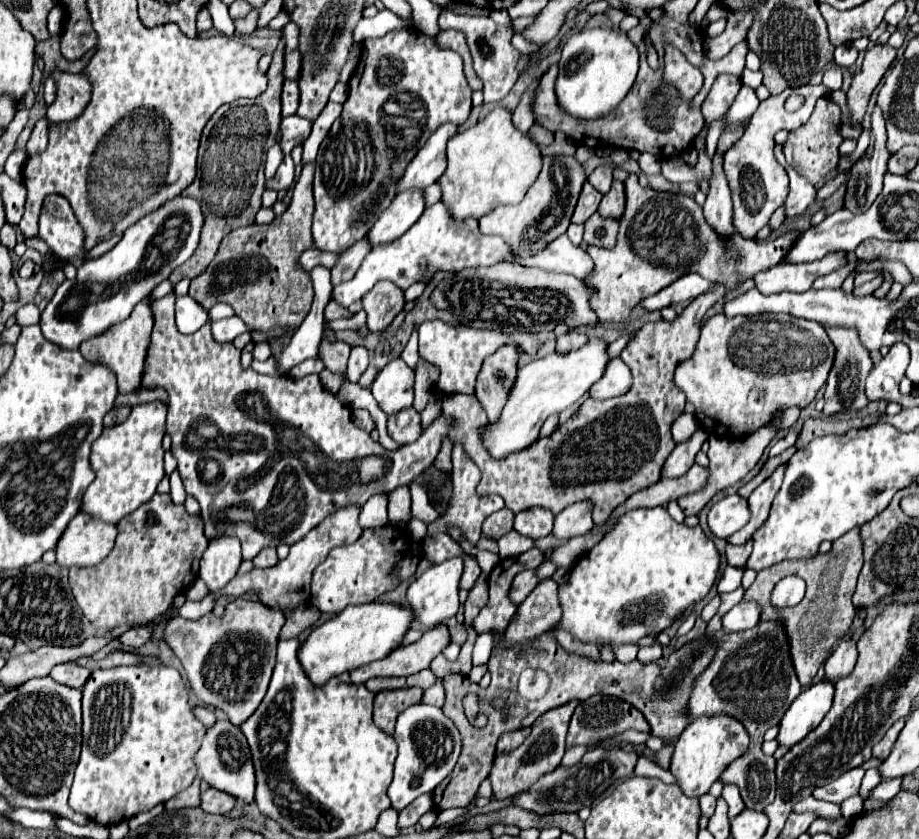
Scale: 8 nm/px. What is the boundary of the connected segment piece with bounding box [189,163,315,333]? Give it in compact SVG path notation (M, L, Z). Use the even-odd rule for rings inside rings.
M315 163L305 165L299 181L293 187L293 199L287 211L275 217L269 225L251 225L231 231L223 237L215 259L209 267L191 279L189 295L199 301L205 309L223 301L229 303L251 331L269 333L277 327L295 331L313 303L311 279L305 269L297 263L299 255L313 245L311 221L315 201L311 197Z

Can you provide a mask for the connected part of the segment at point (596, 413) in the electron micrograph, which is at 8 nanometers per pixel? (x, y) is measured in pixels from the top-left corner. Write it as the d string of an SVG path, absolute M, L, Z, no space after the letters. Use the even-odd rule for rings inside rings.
M713 283L709 293L691 301L673 323L645 323L621 351L621 359L633 371L633 385L627 393L607 401L587 399L579 407L577 417L559 425L553 435L541 437L535 445L523 449L523 453L515 453L503 461L493 459L479 441L479 429L475 427L487 423L479 399L461 393L443 397L445 413L455 413L457 417L455 427L449 431L449 439L461 443L465 453L481 469L483 477L477 485L477 495L497 493L505 499L505 507L515 513L531 507L545 507L553 511L553 515L575 501L591 501L593 521L599 525L629 495L657 483L659 471L675 447L671 425L685 407L683 393L673 385L673 371L679 361L687 361L695 353L701 317L715 301L725 297L725 291L723 285Z

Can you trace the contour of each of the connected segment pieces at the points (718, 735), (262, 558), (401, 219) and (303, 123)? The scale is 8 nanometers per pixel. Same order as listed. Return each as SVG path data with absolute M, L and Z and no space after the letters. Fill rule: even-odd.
M727 715L697 717L679 735L669 769L687 797L701 797L709 793L711 785L729 767L729 763L733 763L737 757L741 757L747 751L747 745L749 745L749 735L737 719Z
M261 549L259 555L253 559L255 567L273 567L277 561L277 549Z
M409 189L399 193L393 203L375 219L365 239L375 247L399 239L423 213L425 199L421 189Z
M299 115L285 117L281 121L281 141L279 141L281 151L285 155L289 155L295 145L303 145L303 141L309 137L309 133L311 133L311 121L303 119Z

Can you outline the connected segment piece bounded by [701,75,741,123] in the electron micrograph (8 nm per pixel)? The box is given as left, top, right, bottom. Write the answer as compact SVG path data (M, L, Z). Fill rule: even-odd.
M719 75L707 95L707 99L701 105L705 123L715 121L717 115L723 115L729 105L733 103L733 95L737 95L741 87L741 81L735 75Z

